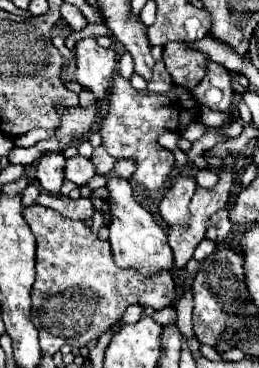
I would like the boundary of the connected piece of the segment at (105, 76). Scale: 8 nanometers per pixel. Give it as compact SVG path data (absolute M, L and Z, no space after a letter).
M95 36L83 38L75 44L77 72L75 80L81 86L93 90L95 98L101 100L113 84L113 72L117 70L117 54L111 48L101 48Z

